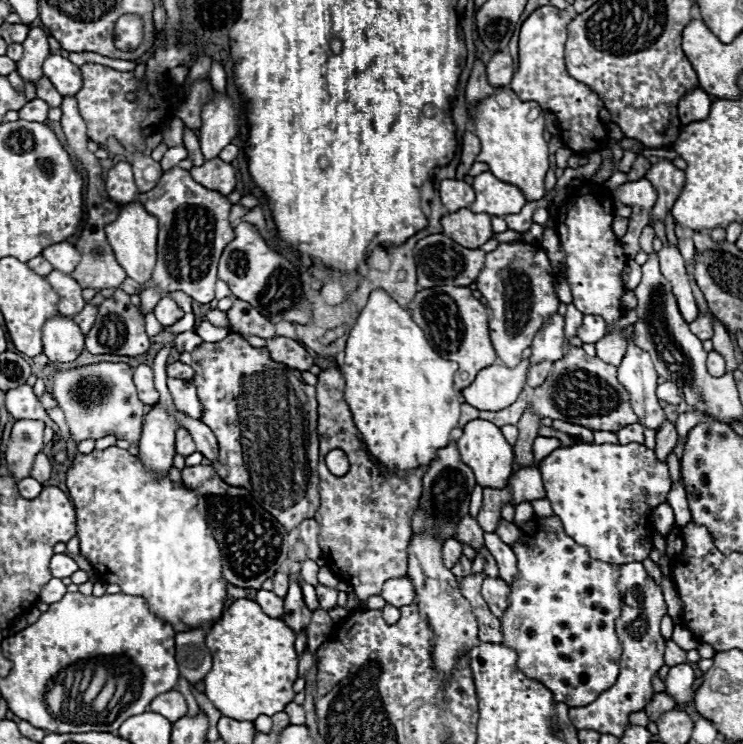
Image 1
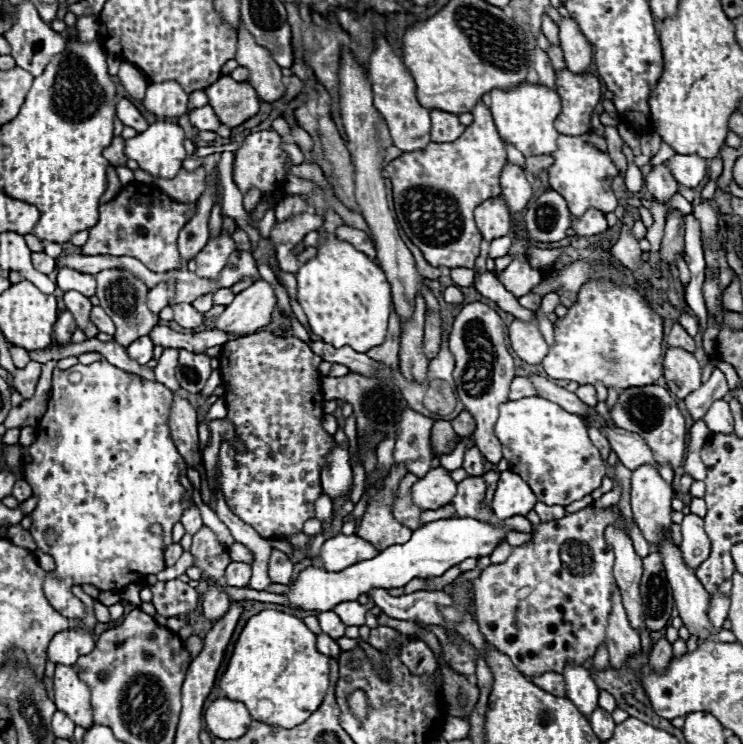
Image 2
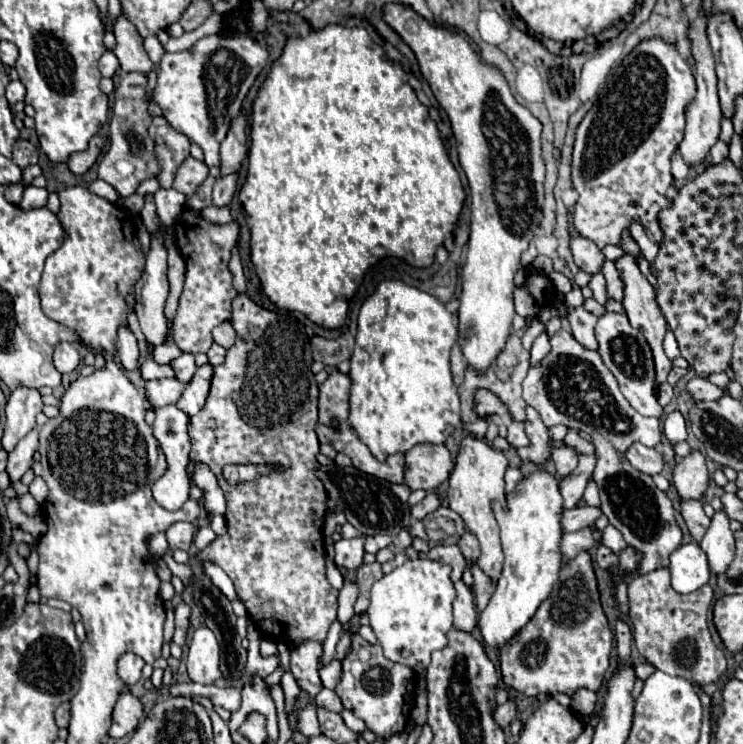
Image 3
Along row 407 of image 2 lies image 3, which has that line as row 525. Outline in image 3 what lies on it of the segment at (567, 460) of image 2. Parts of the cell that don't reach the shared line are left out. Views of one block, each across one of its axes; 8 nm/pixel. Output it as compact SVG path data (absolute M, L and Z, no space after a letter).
M546 470L526 476L522 484L518 484L518 492L506 496L506 508L494 504L494 514L500 524L506 560L496 592L492 594L488 606L480 612L478 628L484 644L500 650L510 644L528 624L538 606L550 596L550 590L558 580L562 566L562 556L558 552L558 542L562 538L562 496L558 492L558 478L550 476Z

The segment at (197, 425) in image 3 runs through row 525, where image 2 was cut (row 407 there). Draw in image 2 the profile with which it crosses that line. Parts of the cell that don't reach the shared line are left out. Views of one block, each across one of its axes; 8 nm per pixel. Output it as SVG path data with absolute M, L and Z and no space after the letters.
M256 332L250 336L242 336L238 340L232 340L230 344L222 346L222 354L220 354L220 374L224 380L224 400L226 400L226 408L228 408L228 420L234 424L236 428L236 436L242 440L244 450L238 452L234 446L230 446L230 442L222 442L220 446L220 456L218 456L218 472L220 472L220 488L224 492L226 504L228 508L246 524L250 524L262 538L272 538L276 534L276 538L288 538L296 532L302 532L302 524L310 518L314 518L314 502L318 500L318 496L322 494L322 486L320 486L320 472L326 466L326 458L334 448L334 436L330 436L328 432L324 432L322 418L324 418L324 394L320 388L320 372L318 372L318 364L322 362L322 358L318 354L314 354L308 344L304 344L302 340L288 336L288 338L276 338L270 332Z

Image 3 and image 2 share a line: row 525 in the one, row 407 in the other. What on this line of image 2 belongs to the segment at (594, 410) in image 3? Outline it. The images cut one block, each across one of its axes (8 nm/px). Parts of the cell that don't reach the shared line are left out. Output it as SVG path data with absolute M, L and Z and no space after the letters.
M658 384L642 388L626 388L620 392L616 404L610 408L610 416L618 428L640 434L646 440L646 444L654 450L654 458L660 466L672 466L672 470L680 468L684 458L686 424L682 412L676 408L676 402L672 400L666 388Z

